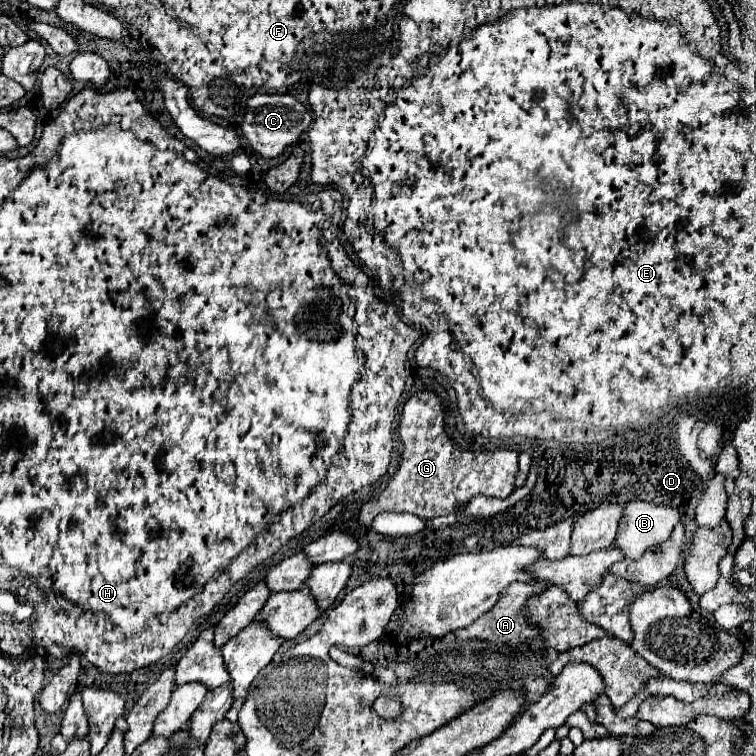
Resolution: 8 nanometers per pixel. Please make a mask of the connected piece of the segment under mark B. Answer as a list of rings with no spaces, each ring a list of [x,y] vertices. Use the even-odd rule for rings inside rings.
[[[630,501],[624,509],[624,517],[620,519],[620,529],[618,529],[618,539],[616,545],[624,551],[626,557],[638,559],[648,547],[662,543],[670,539],[674,527],[680,523],[680,511],[672,509],[668,505],[656,505],[648,501]]]

